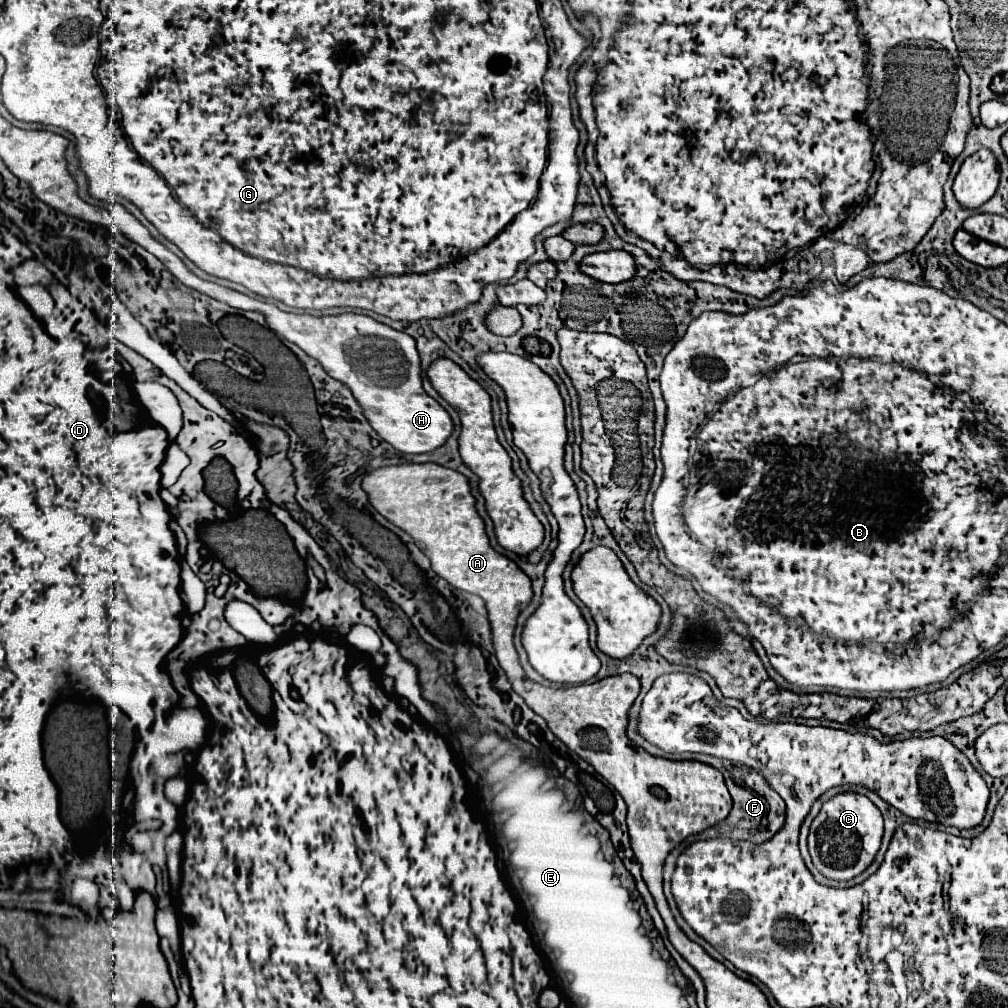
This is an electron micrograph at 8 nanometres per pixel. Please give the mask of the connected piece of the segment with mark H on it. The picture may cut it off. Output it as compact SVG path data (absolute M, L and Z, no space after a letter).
M201 291L239 311L259 311L265 315L269 329L287 341L299 345L309 357L317 359L325 371L349 385L351 393L363 407L365 417L381 439L401 453L429 453L441 447L453 431L451 415L431 399L421 381L421 359L411 335L395 331L367 315L343 313L333 317L315 317L309 313L285 313L271 303L251 299L239 291Z

